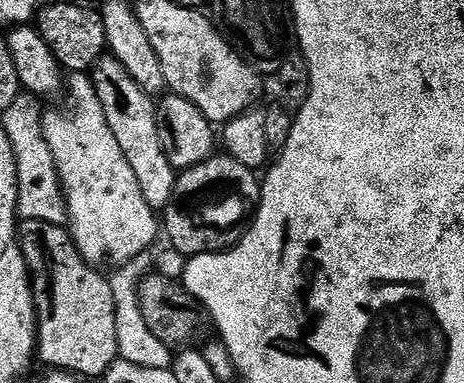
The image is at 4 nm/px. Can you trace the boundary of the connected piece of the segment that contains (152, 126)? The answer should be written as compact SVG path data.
M104 57L95 64L93 80L105 117L109 121L109 129L113 129L113 137L117 137L117 143L121 145L121 153L125 153L129 165L133 165L133 173L137 173L137 181L145 193L145 201L149 201L149 205L156 209L172 206L177 169L171 164L169 147L157 114L156 100L145 89L141 89L141 85L137 85L133 77L129 77L121 61L110 57Z

